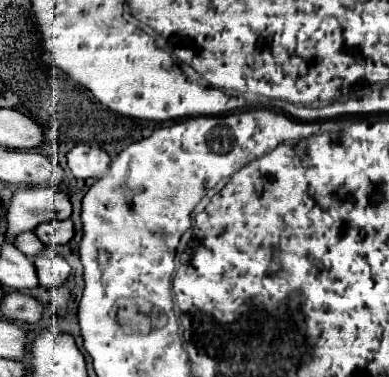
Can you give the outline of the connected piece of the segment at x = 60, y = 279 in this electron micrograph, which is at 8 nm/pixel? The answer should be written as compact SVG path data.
M47 247L43 251L43 255L37 255L33 259L33 263L37 267L37 275L39 275L41 285L45 285L47 289L59 289L59 287L63 287L67 283L69 273L71 273L71 267L51 247Z

